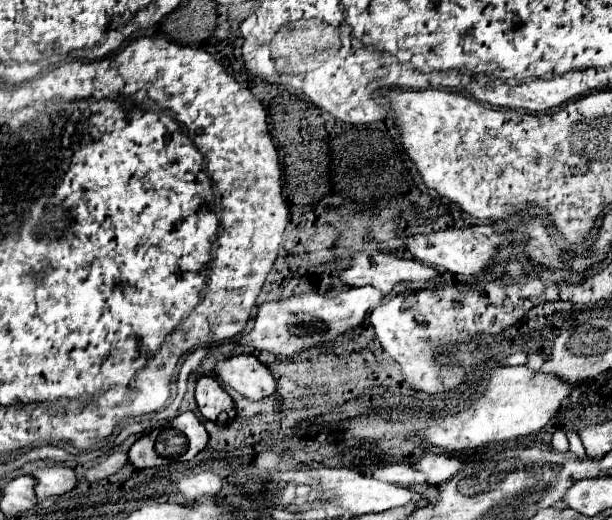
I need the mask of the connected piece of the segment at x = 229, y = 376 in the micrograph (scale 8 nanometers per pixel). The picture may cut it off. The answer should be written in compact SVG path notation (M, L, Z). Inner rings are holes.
M239 353L217 361L215 375L221 383L233 387L237 393L253 401L259 401L275 391L275 379L251 353Z

